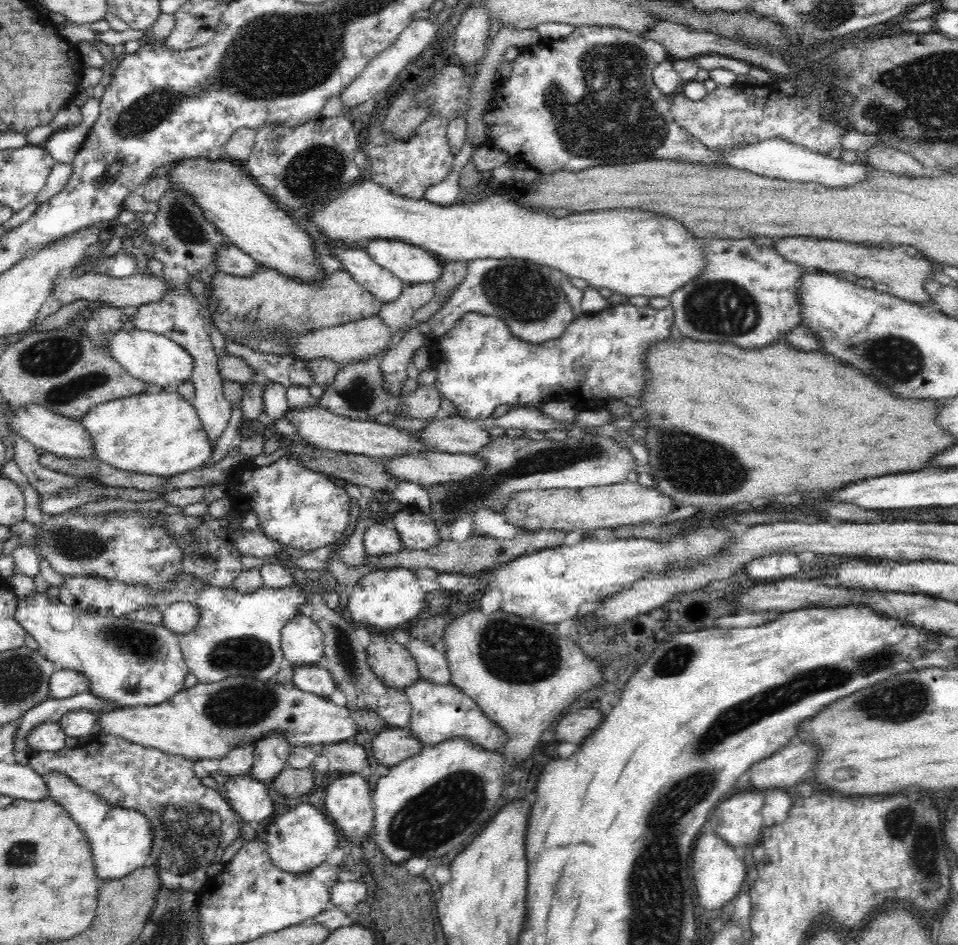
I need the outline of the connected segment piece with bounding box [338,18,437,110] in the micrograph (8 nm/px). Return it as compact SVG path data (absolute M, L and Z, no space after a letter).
M434 18L427 19L414 19L410 22L410 25L404 32L401 34L399 39L396 39L396 42L390 48L387 48L383 53L375 56L369 63L368 66L362 71L362 74L355 78L347 88L342 89L342 92L338 94L339 102L342 106L342 109L351 110L354 106L362 104L370 98L374 98L375 94L378 94L388 88L394 80L394 76L398 72L403 71L403 68L412 60L416 58L428 44L434 41L436 34L436 26Z

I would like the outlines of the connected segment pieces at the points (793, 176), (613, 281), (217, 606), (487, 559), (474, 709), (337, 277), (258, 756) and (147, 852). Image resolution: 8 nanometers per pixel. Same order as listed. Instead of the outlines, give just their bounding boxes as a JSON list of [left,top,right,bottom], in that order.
[[720,137,869,189],[312,180,704,298],[179,585,306,683],[366,530,566,574],[404,677,507,750],[204,263,383,356],[251,730,290,782],[42,772,153,881]]

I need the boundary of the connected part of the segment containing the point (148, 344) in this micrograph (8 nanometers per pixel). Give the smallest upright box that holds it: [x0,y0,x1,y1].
[103,327,193,388]

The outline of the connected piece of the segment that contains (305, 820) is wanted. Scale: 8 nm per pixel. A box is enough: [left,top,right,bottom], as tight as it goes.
[264,804,338,874]

